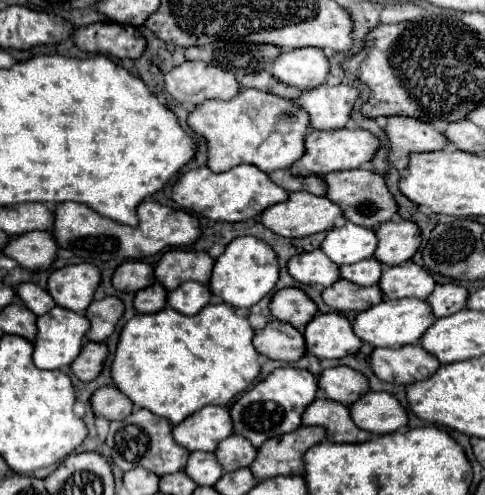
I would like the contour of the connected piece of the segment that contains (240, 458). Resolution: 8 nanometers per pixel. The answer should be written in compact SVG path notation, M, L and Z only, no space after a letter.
M230 436L220 442L216 450L218 462L224 466L226 472L250 466L256 458L256 448L252 448L250 440L244 440L244 436Z

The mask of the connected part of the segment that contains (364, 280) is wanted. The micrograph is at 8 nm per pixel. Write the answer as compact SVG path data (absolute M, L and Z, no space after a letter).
M368 258L368 260L356 262L356 264L348 264L348 266L340 268L342 278L346 278L346 280L358 284L358 286L378 284L378 280L382 276L382 270L384 270L384 266L376 258Z

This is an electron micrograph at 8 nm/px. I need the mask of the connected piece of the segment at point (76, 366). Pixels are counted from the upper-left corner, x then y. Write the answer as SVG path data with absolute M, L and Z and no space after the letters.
M88 342L80 356L74 360L72 364L72 372L78 380L90 382L94 378L98 378L98 374L102 372L102 366L108 358L108 346L104 342Z

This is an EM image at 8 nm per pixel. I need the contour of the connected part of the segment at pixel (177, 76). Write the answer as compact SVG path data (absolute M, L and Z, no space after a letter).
M184 62L164 76L166 92L182 104L200 104L210 98L230 100L238 94L240 84L232 72L206 62Z

